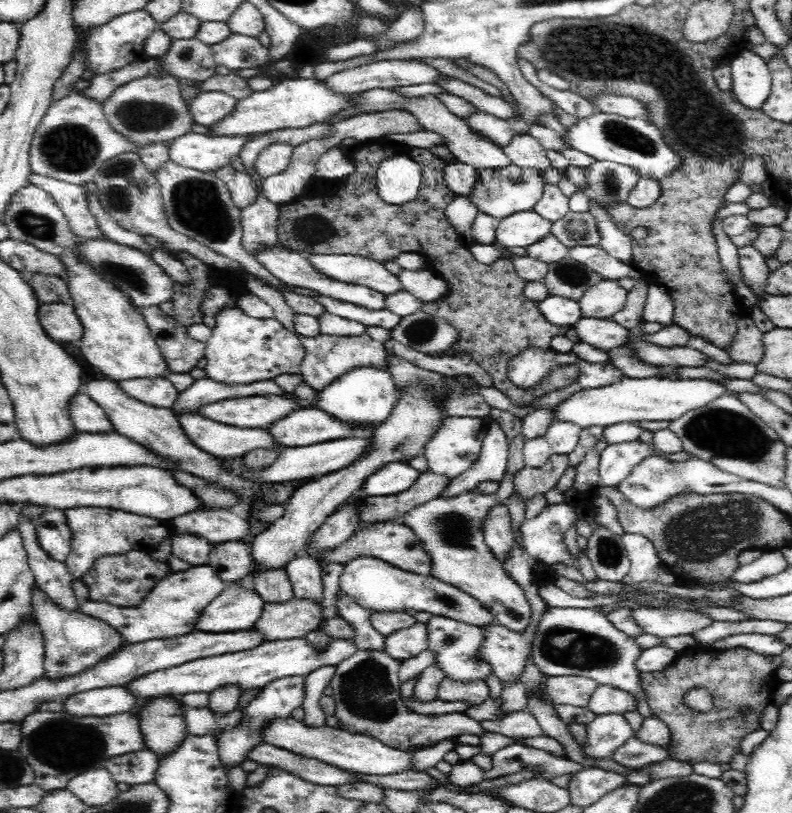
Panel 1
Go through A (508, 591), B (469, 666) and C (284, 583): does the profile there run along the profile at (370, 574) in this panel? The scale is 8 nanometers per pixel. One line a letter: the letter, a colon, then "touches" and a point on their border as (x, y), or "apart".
A: touches (469, 595)
B: touches (458, 621)
C: apart

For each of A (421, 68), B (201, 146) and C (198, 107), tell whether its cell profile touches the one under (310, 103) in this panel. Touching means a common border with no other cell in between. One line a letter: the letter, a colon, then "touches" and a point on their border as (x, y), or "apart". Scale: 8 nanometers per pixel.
A: touches (340, 91)
B: touches (238, 135)
C: touches (226, 116)

